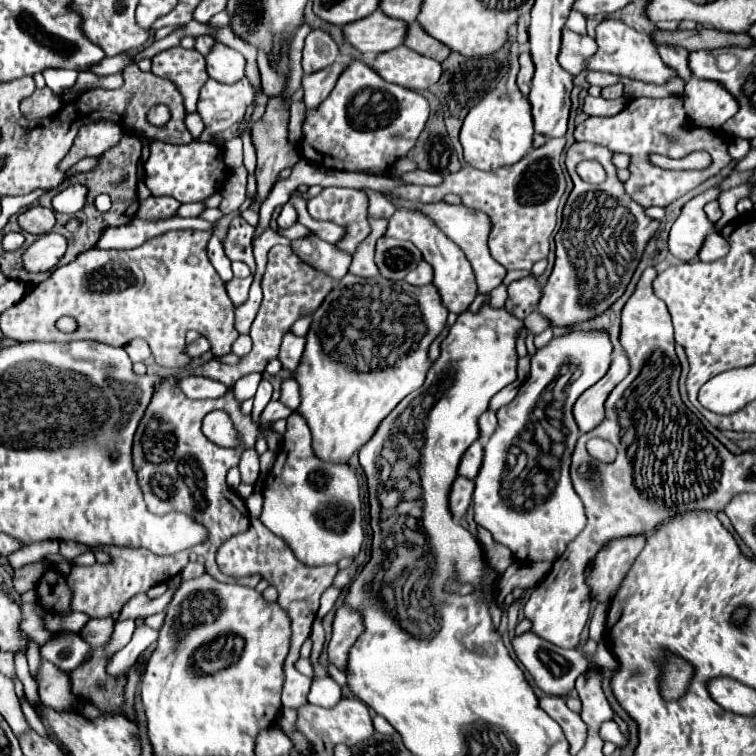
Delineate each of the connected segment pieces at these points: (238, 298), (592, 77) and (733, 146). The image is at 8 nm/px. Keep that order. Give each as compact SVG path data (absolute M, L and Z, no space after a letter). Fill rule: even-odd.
M233 277L233 279L225 285L227 295L229 295L229 299L233 301L233 305L235 305L235 307L239 307L239 305L243 305L243 303L245 303L251 281L253 281L251 277L247 277L247 279L237 279L237 277Z
M589 71L587 75L587 81L591 85L599 85L599 87L607 87L607 85L613 85L619 81L619 77L611 75L611 73L601 73L601 71Z
M731 139L729 143L729 157L733 161L741 161L749 153L749 141L747 139Z

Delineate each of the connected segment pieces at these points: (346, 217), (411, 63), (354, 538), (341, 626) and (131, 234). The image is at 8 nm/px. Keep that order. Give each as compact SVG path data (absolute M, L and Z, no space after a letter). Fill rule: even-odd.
M325 187L321 195L307 203L307 209L313 219L331 221L345 229L345 235L337 247L349 255L355 253L357 245L371 231L367 223L367 197L362 190Z
M405 45L379 53L377 59L371 63L371 67L385 81L407 87L407 89L415 89L415 91L429 89L439 81L443 73L439 61L425 57L417 51L411 51Z
M295 411L287 417L287 431L283 435L283 443L277 453L275 465L265 479L263 497L265 497L265 505L261 513L261 523L269 531L279 535L291 547L291 551L297 555L301 563L331 565L343 557L355 557L359 553L363 537L365 537L361 527L363 507L361 507L361 495L359 495L359 481L349 465L337 467L335 463L321 463L321 459L313 455L309 425Z
M341 605L335 611L335 621L333 621L333 631L331 639L327 645L327 655L329 659L343 671L345 669L345 659L349 653L349 647L353 645L353 639L361 633L361 617L357 611L349 611L349 607Z
M177 216L157 221L157 223L133 219L127 225L107 229L101 235L101 239L95 247L97 249L133 249L133 247L139 247L141 243L145 243L147 239L163 234L168 230L195 229L211 231L213 227L215 227L215 223L209 223L201 217L181 218Z

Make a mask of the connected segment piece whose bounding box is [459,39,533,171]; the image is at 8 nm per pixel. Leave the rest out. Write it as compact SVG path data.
M511 39L511 55L509 65L511 71L501 79L501 83L485 95L465 117L459 141L463 145L463 159L467 165L479 171L495 171L505 165L513 165L527 155L533 141L533 117L531 117L531 103L519 91L515 77L519 71L517 63L517 41Z

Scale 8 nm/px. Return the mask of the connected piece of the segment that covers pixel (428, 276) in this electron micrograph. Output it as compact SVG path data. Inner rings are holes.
M425 261L419 263L419 267L417 267L415 273L409 273L409 275L405 277L405 281L407 281L409 285L427 285L427 283L431 283L432 280L433 269L431 265Z

